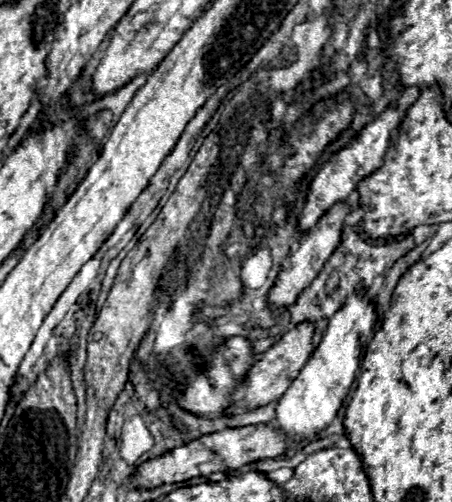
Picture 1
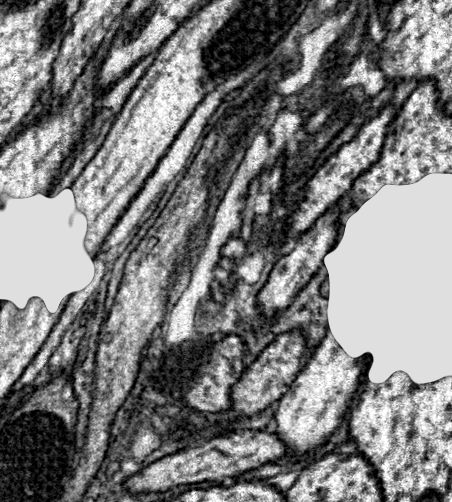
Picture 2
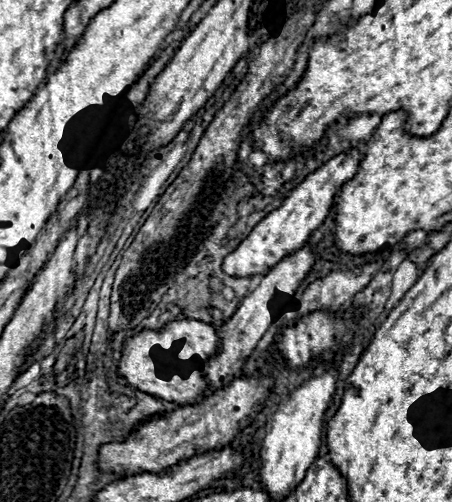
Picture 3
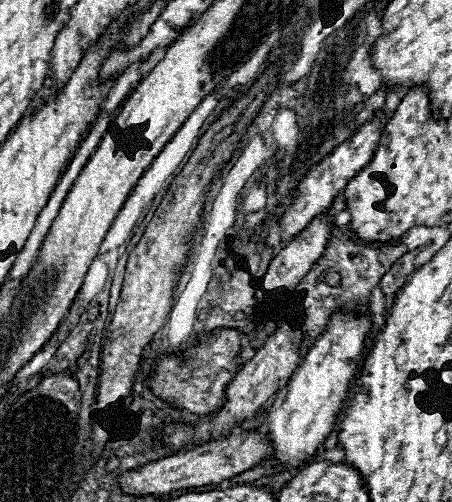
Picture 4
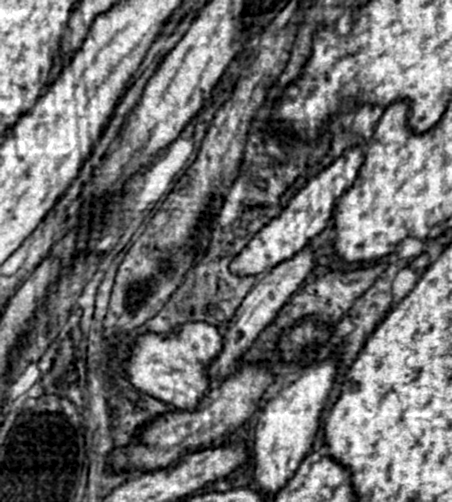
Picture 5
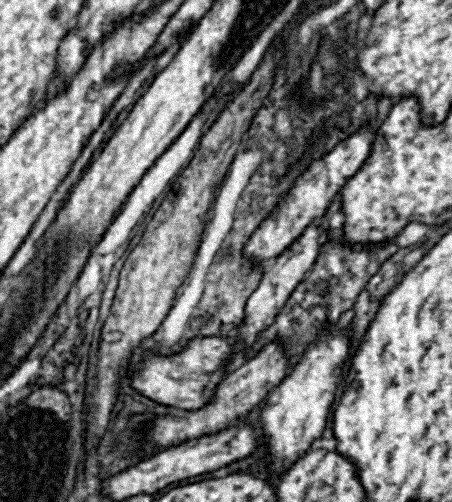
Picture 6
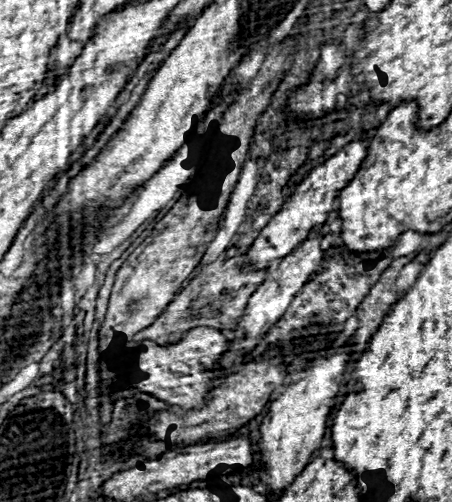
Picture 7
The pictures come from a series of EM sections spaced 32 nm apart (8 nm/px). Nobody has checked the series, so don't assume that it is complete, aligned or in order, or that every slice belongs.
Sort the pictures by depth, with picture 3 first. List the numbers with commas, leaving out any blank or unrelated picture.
3, 5, 7, 6, 4, 2, 1

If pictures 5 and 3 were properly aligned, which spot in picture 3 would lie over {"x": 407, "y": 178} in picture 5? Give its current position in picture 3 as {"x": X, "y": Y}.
{"x": 412, "y": 172}

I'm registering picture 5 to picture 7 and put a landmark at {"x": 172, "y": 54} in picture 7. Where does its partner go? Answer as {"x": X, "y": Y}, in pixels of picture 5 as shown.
{"x": 166, "y": 60}

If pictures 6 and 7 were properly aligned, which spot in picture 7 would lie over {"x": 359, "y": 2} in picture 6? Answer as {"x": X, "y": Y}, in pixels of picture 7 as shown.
{"x": 367, "y": 5}

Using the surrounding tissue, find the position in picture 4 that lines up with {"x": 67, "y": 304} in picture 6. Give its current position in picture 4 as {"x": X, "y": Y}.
{"x": 76, "y": 301}

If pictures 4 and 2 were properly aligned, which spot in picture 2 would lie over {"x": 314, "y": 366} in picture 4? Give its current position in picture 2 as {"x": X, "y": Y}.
{"x": 314, "y": 375}

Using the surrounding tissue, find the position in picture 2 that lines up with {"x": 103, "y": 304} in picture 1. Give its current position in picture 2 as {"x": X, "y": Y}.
{"x": 113, "y": 305}

